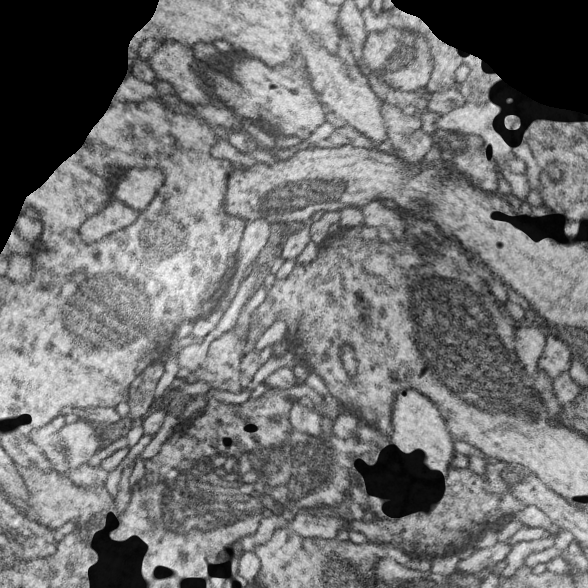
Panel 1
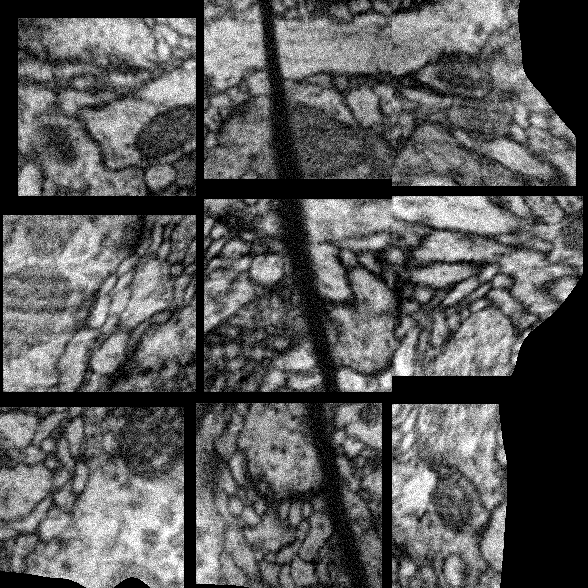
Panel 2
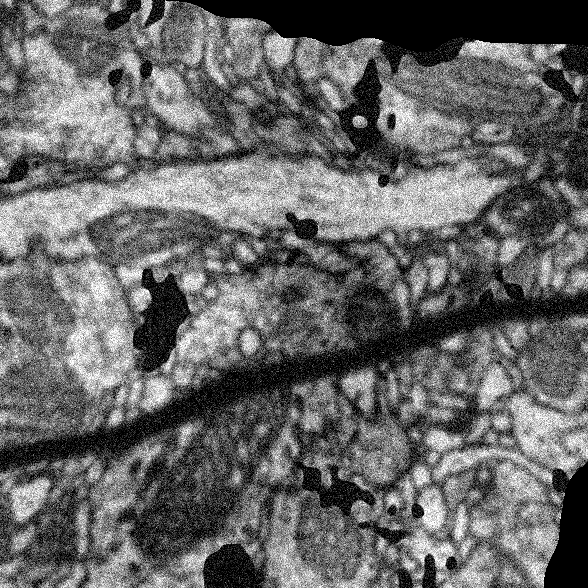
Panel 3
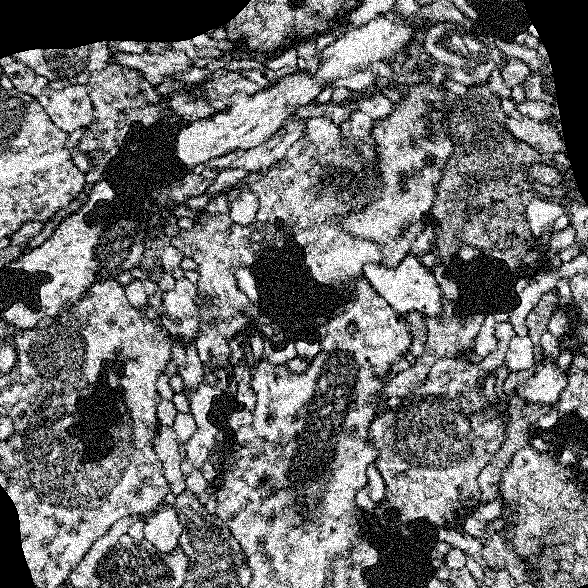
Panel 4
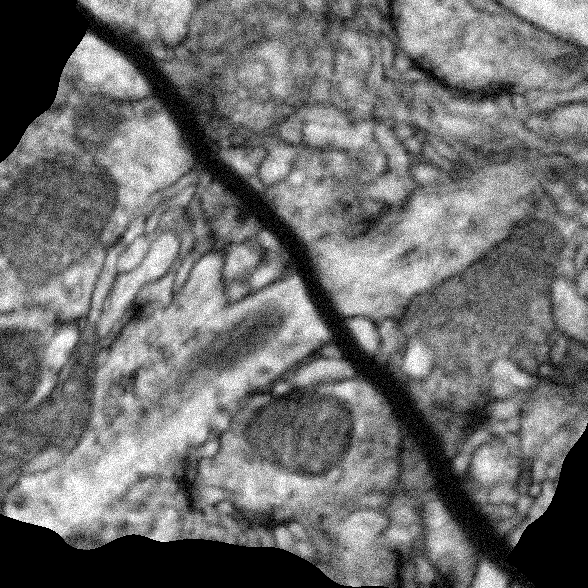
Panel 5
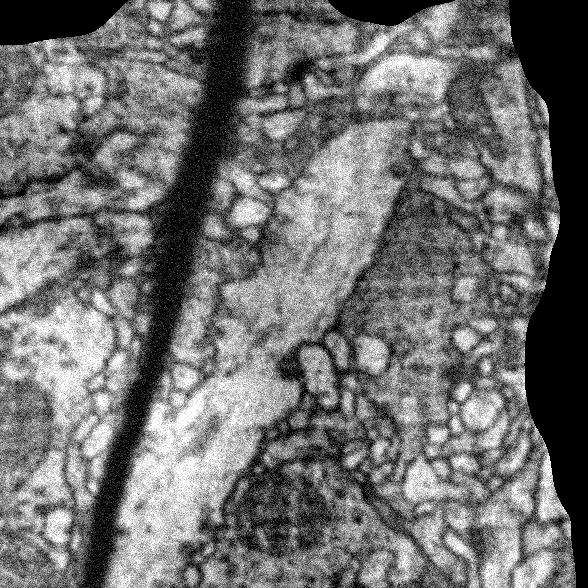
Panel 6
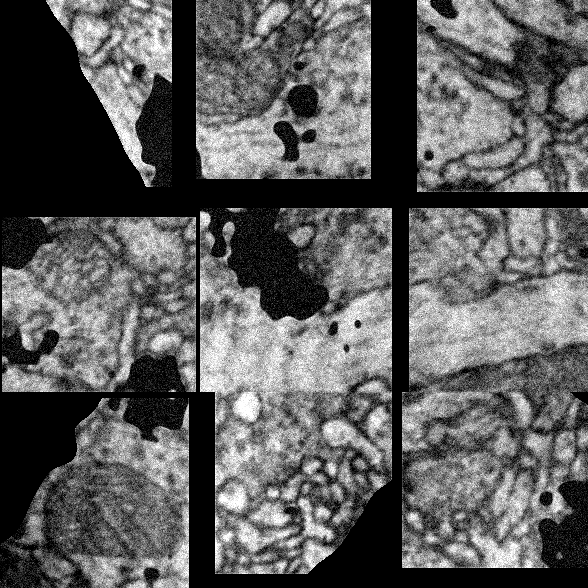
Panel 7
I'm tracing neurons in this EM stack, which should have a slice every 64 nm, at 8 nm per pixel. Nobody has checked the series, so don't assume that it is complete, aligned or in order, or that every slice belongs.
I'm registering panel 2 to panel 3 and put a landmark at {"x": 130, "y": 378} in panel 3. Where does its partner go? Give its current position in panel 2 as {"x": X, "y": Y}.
{"x": 124, "y": 267}

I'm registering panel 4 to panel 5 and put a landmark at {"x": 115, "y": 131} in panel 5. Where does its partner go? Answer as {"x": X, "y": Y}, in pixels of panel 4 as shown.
{"x": 78, "y": 347}

